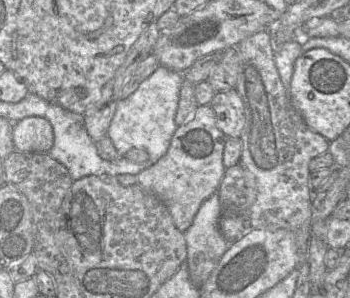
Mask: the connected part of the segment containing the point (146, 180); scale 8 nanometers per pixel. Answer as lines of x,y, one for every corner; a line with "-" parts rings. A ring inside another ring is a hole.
198,105
188,121
176,128
166,154
136,175
137,184
166,205
182,233
191,226
201,204
217,192
226,169
223,152
227,138
216,125
213,109
209,105

